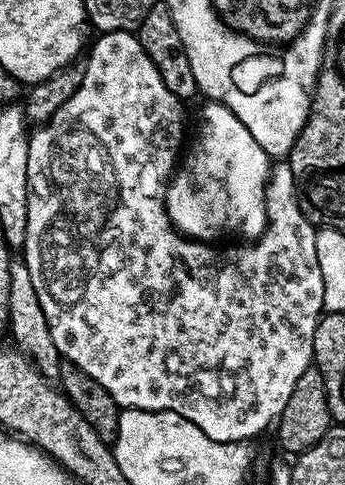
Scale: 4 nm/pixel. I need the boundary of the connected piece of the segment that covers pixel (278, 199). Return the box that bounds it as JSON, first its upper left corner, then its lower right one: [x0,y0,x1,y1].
[21,31,325,444]

